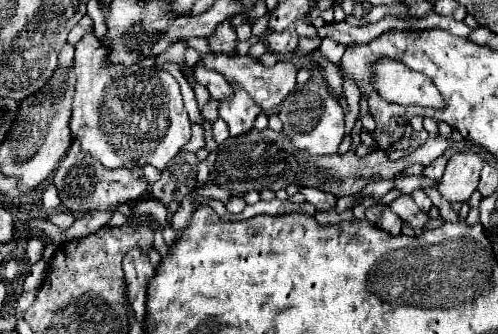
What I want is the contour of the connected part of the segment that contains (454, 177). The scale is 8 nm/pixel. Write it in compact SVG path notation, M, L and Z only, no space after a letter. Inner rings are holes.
M474 151L454 153L448 159L446 171L440 179L438 191L446 197L446 201L468 201L468 197L476 191L480 171L482 171L482 157Z

